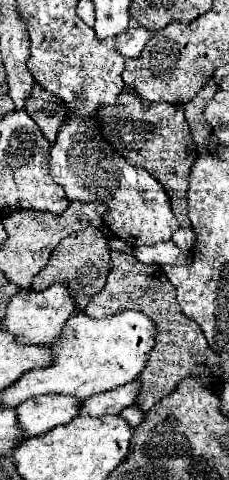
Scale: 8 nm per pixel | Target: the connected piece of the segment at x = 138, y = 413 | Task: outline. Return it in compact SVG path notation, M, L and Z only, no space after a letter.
M130 406L130 408L124 408L120 416L122 416L122 418L126 418L126 420L132 424L132 428L140 426L140 422L144 420L144 412L142 412L138 406Z

